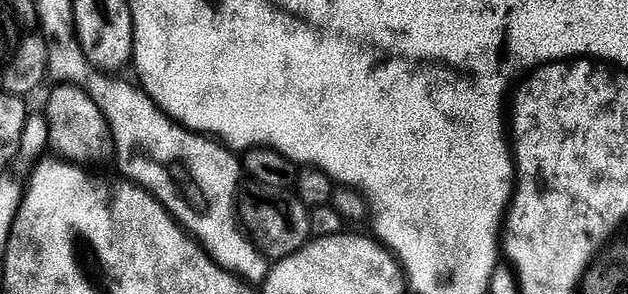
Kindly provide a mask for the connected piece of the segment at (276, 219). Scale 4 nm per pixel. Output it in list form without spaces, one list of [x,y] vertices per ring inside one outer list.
[[[256,180],[247,184],[249,186],[241,192],[240,198],[238,194],[234,202],[238,221],[244,233],[269,263],[275,264],[283,258],[294,256],[294,252],[308,245],[312,238],[309,207],[304,206],[302,200],[287,189],[262,186]]]

